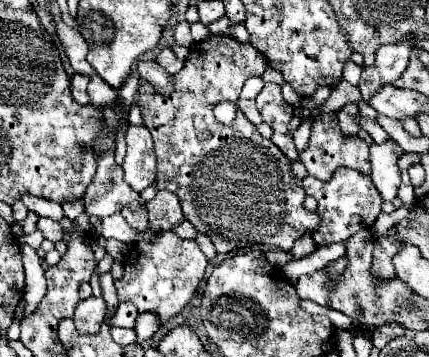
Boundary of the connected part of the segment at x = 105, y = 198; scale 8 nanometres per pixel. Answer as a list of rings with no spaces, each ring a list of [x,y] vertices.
[[[98,138],[96,140],[96,152],[100,154],[98,158],[98,170],[90,182],[90,186],[86,188],[82,200],[84,200],[84,212],[88,216],[100,216],[106,218],[114,212],[120,212],[124,206],[130,210],[140,210],[140,206],[144,204],[138,192],[132,192],[132,188],[128,188],[128,184],[124,184],[124,170],[114,162],[114,140],[112,138]]]

